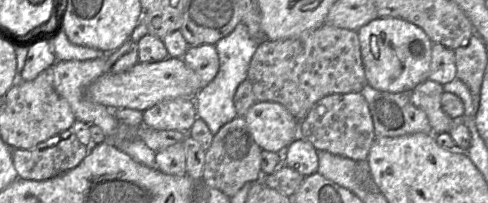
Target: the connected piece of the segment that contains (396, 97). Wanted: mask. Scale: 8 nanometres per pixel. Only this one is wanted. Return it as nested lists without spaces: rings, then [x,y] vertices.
[[[367,84],[360,93],[368,103],[376,138],[433,133],[426,113],[412,104],[408,92],[380,91]]]

